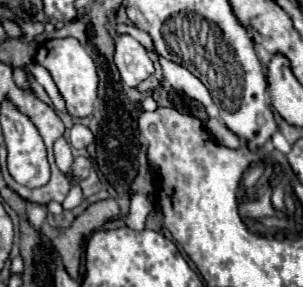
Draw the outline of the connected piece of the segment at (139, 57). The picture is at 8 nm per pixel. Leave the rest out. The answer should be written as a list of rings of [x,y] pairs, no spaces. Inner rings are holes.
[[[124,34],[116,40],[114,62],[120,70],[122,82],[132,88],[136,88],[140,82],[144,82],[148,76],[154,74],[154,64],[150,60],[146,48],[128,34]]]

